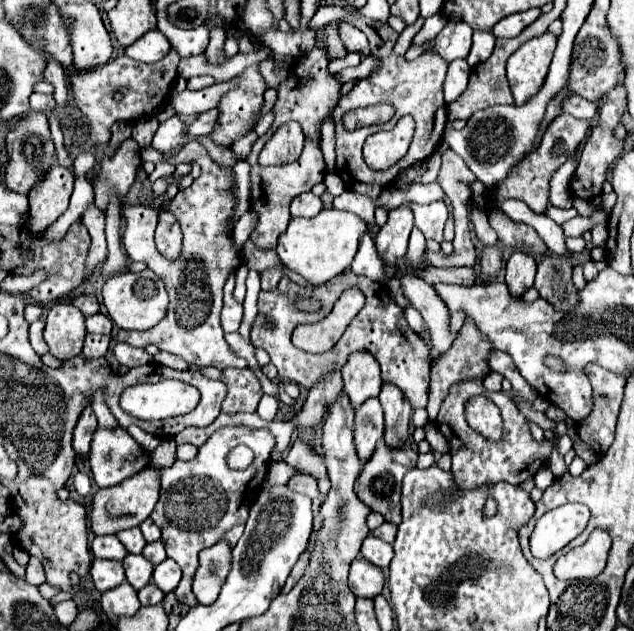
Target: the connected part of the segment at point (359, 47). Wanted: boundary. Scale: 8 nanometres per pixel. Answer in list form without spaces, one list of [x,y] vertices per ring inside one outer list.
[[[341,22],[339,24],[339,36],[341,36],[341,40],[343,40],[343,44],[345,44],[345,48],[349,52],[357,52],[361,56],[369,56],[371,54],[365,34],[359,28],[355,28],[353,24]]]

